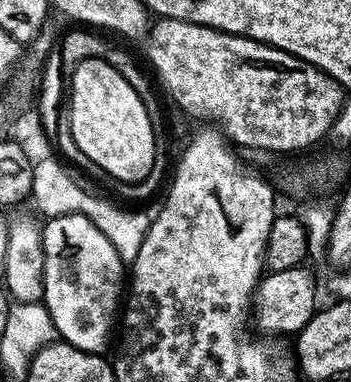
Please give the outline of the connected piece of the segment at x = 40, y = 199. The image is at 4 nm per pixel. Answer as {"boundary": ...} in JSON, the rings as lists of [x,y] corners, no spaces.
{"boundary":[[[43,159],[33,166],[33,185],[31,186],[30,198],[35,199],[35,207],[43,214],[43,217],[54,217],[56,215],[83,215],[117,249],[117,253],[123,258],[124,264],[130,265],[135,262],[137,253],[143,244],[143,236],[146,235],[149,226],[148,216],[138,215],[135,211],[126,211],[118,202],[110,203],[91,191],[86,191],[61,164],[55,159]]]}

